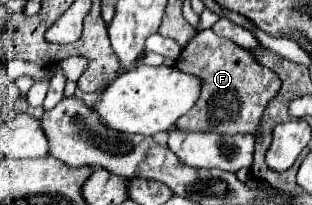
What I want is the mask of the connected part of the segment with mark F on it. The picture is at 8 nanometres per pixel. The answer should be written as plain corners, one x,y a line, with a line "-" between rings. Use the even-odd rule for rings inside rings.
213,30
199,32
183,50
177,60
177,68
185,74
199,76
201,94
195,106
177,120
183,130
215,130
219,134
259,134
263,110
279,92
279,76
263,68
251,54
235,42
215,36

